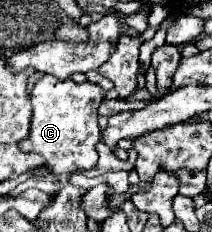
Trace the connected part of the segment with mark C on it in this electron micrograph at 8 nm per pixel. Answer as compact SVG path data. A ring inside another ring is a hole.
M50 74L42 76L32 88L32 122L30 134L20 142L20 150L36 152L46 160L52 174L72 174L76 170L90 170L98 162L96 144L100 142L100 126L96 108L104 98L98 84L76 84L70 78L58 80Z

